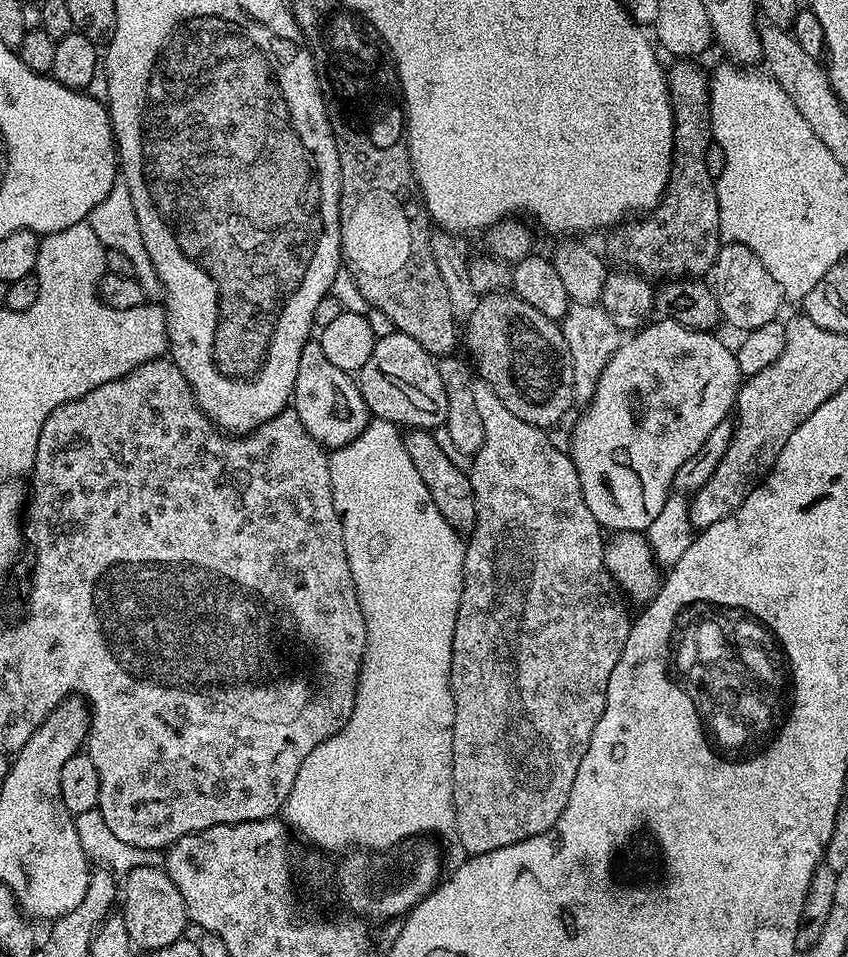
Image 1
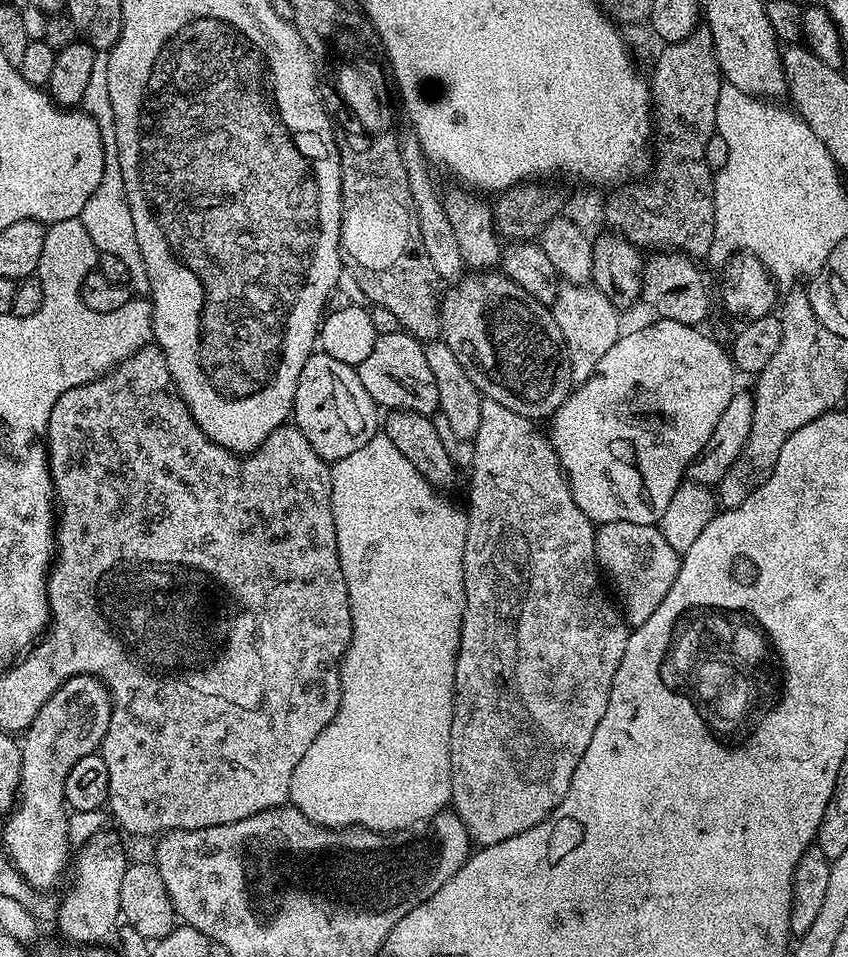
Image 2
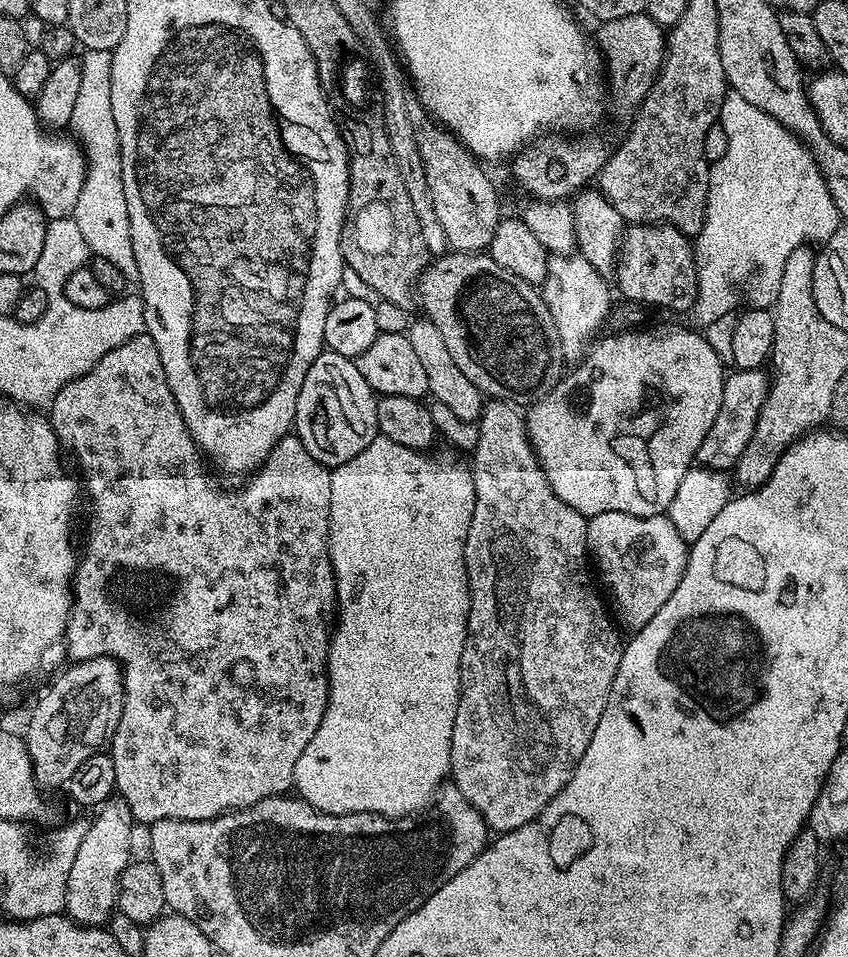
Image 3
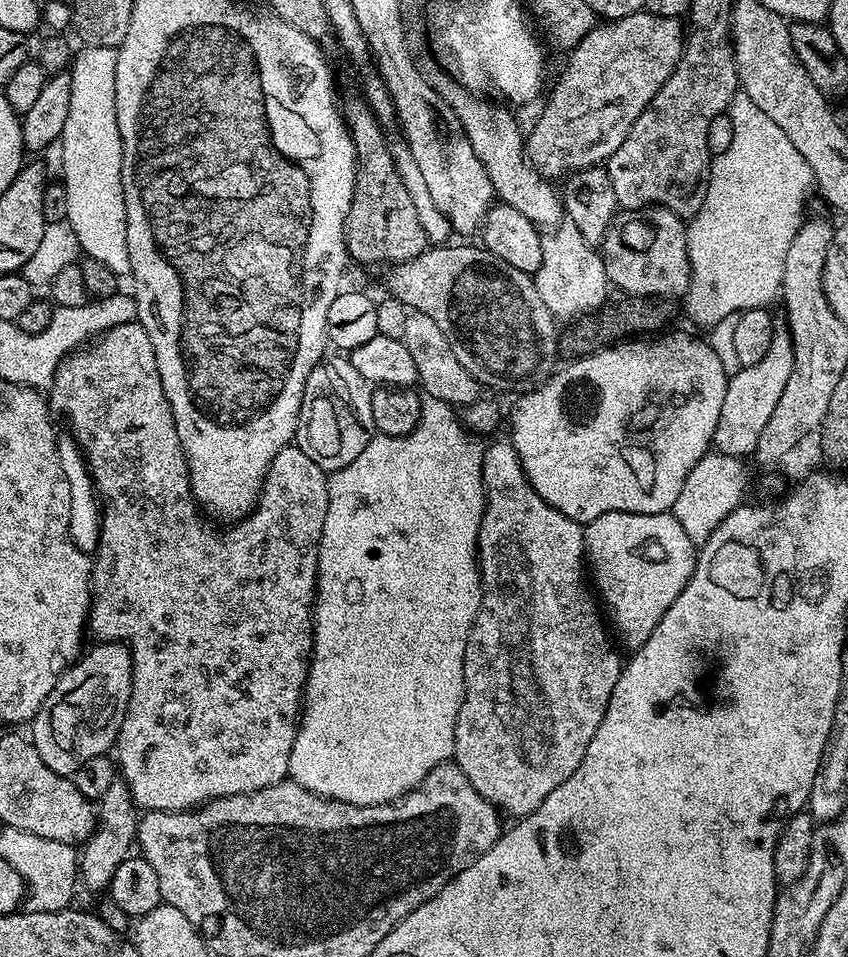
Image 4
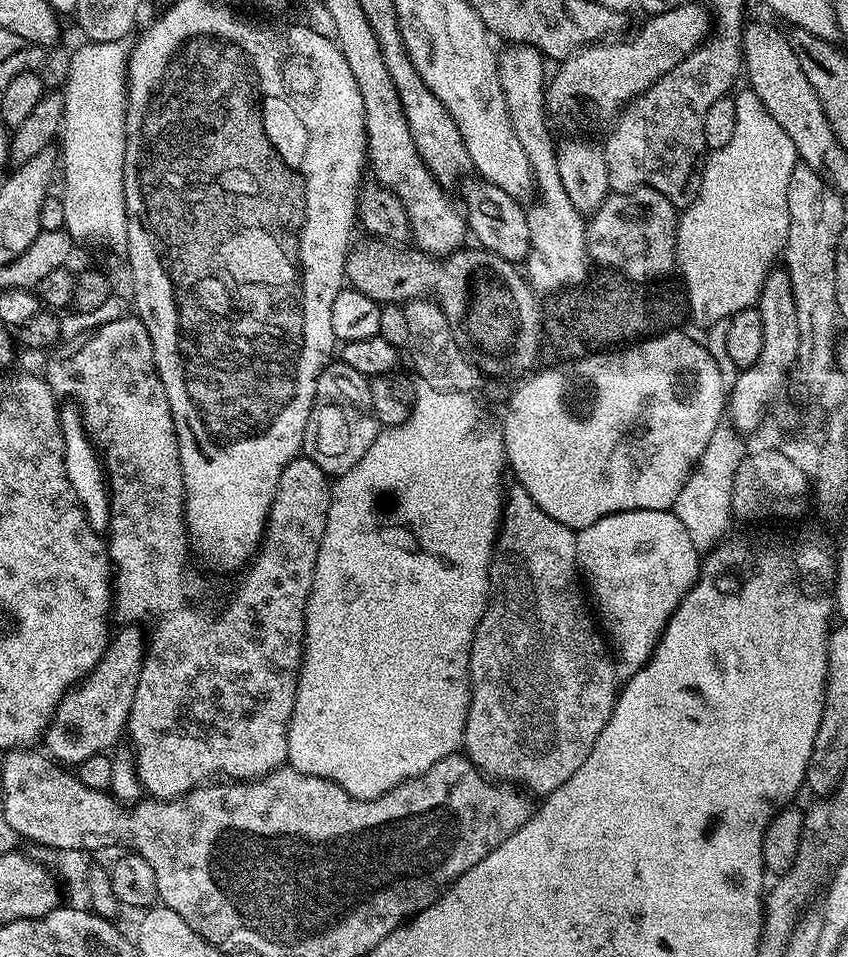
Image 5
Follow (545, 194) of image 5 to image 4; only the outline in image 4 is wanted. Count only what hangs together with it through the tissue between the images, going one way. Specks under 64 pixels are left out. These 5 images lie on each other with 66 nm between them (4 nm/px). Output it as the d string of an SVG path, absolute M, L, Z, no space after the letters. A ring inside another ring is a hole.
M567 222L557 224L541 239L541 246L542 266L538 266L534 274L536 289L538 298L546 302L546 310L550 310L550 314L556 317L557 321L572 320L575 316L586 315L587 312L595 313L609 299L610 285L604 269L603 255L593 245L588 244L582 234L578 234L578 226Z

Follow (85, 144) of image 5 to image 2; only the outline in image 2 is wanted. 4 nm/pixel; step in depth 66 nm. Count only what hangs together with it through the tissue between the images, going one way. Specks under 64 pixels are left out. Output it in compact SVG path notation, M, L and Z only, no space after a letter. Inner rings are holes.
M98 54L94 58L94 68L90 73L90 82L86 85L82 108L94 118L94 122L100 128L100 137L104 143L104 169L102 170L102 182L98 182L98 190L94 190L94 194L90 194L78 219L82 222L82 226L86 226L86 234L90 234L90 242L94 242L97 253L114 254L123 261L129 274L127 283L130 285L131 291L137 297L147 297L150 293L150 278L146 274L146 266L142 262L142 250L138 250L138 238L134 238L134 218L130 214L128 195L122 182L122 166L118 158L114 128L114 106L110 106L107 55Z

